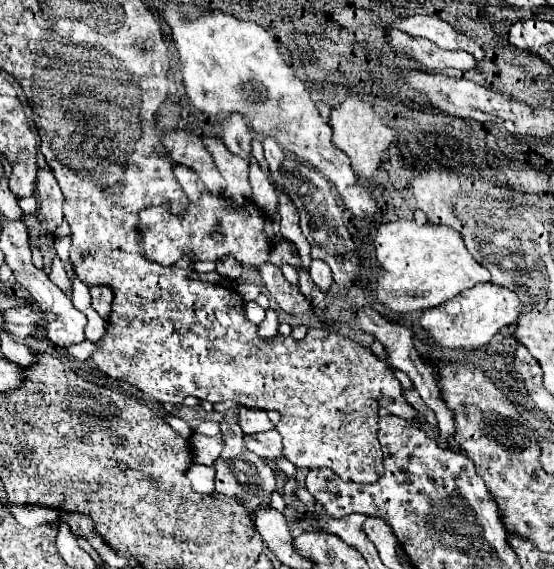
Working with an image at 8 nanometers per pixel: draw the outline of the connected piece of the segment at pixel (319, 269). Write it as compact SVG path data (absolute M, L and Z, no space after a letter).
M312 258L310 276L312 276L312 280L322 288L322 292L326 292L326 290L332 286L332 270L330 270L330 266L328 266L326 260Z

